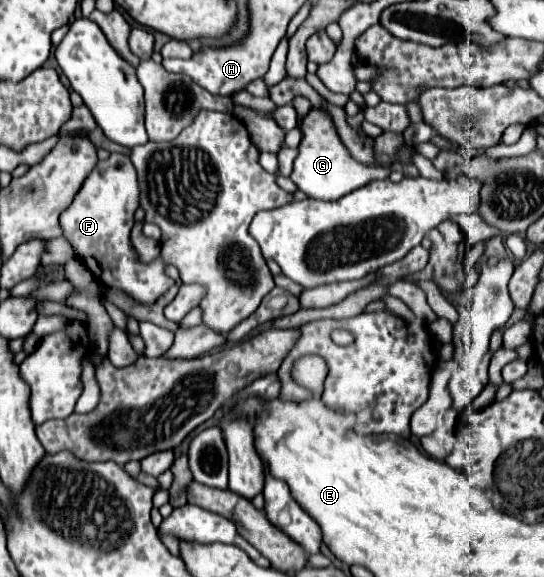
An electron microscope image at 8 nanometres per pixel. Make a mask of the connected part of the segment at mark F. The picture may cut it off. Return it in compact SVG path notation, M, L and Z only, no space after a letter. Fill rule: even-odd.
M111 154L105 162L87 176L73 204L61 214L61 228L65 238L73 244L77 256L85 260L87 268L107 288L119 288L131 294L143 304L155 302L175 282L165 276L165 264L157 258L151 264L137 262L137 254L131 248L129 232L133 228L133 214L139 208L137 174L129 156Z

